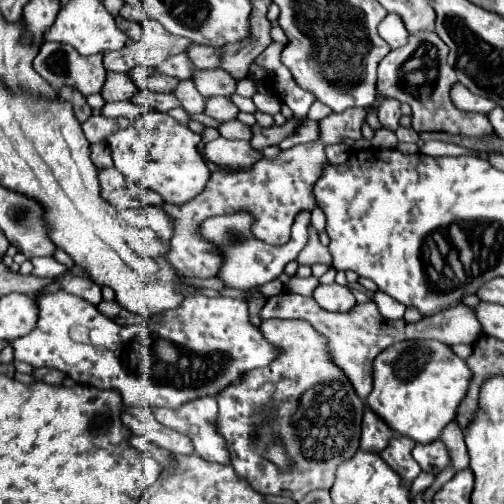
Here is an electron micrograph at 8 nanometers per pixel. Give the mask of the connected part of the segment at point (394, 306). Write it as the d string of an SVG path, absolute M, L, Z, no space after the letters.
M376 292L376 294L374 294L374 302L376 302L376 306L380 308L380 314L382 314L384 318L390 318L390 320L398 320L398 318L402 318L404 312L406 312L406 306L404 306L404 304L392 300L392 298L390 298L388 294L384 294L384 292Z

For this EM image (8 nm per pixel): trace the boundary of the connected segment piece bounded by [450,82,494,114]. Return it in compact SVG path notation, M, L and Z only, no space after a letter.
M458 82L450 90L450 98L452 98L452 104L464 112L484 112L486 114L494 108L494 102L490 102L488 98L482 98L482 96L474 96Z

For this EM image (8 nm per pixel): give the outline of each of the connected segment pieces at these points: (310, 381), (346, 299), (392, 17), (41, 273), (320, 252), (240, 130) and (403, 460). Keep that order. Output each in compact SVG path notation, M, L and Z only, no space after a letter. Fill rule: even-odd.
M264 320L260 330L264 332L266 340L272 340L272 344L284 348L284 356L280 356L280 360L274 360L266 368L246 372L240 384L230 384L216 396L218 400L216 432L226 440L232 468L256 492L284 496L294 502L300 502L312 490L332 488L338 464L352 458L360 448L360 424L364 402L358 398L346 374L332 362L328 340L320 332L316 332L308 322ZM268 432L280 432L284 436L284 444L288 444L288 454L296 464L292 472L276 472L276 466L268 464L268 460L260 456L260 452L264 452L264 444L268 444Z
M320 284L312 298L316 300L316 304L328 312L350 312L356 304L352 292L346 286L340 284Z
M388 14L380 26L378 26L380 36L390 44L390 48L400 48L408 40L408 30L398 14Z
M32 258L30 260L34 270L32 270L32 276L36 278L56 278L60 272L66 270L66 266L62 266L60 262L56 262L54 258Z
M312 232L312 234L310 234L310 240L308 240L308 244L306 244L306 248L304 248L304 250L300 252L300 256L298 256L298 264L312 266L312 264L318 264L318 262L330 266L332 258L330 258L328 248L324 248L324 246L320 244L318 234Z
M232 120L232 122L224 122L220 124L220 136L228 138L228 140L250 140L252 132L250 132L250 126L242 124L240 120Z
M394 436L390 440L390 444L380 452L380 456L386 460L386 464L408 482L412 482L422 472L420 466L416 464L416 460L412 458L414 446L416 446L416 442L410 440L408 436Z

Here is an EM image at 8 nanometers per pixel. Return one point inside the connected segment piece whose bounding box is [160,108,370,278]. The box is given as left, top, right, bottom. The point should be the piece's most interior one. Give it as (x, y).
(274, 191)

